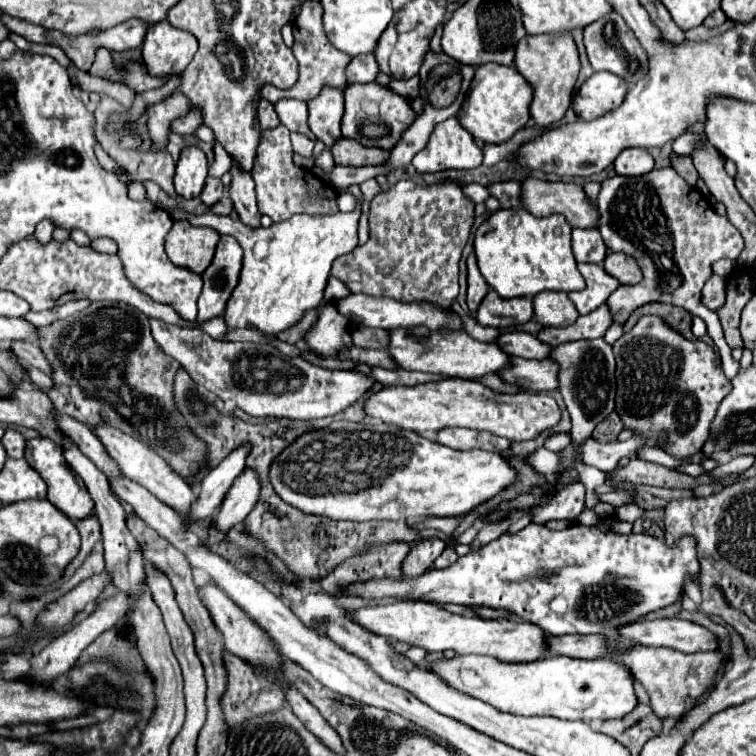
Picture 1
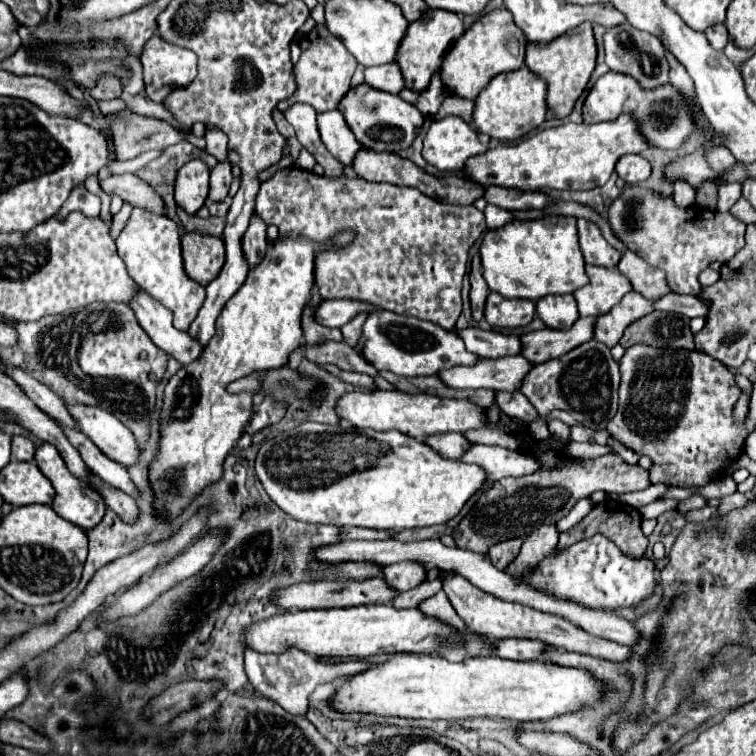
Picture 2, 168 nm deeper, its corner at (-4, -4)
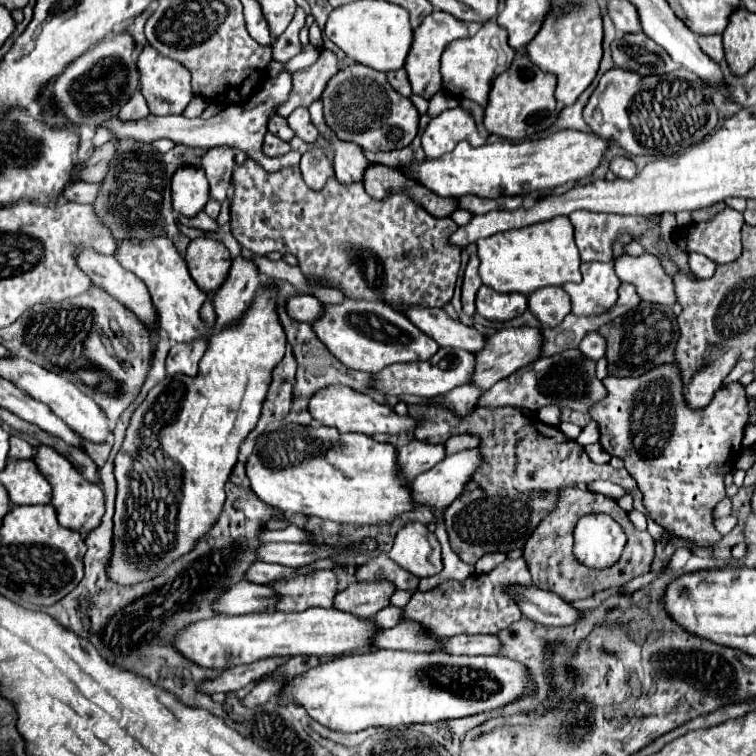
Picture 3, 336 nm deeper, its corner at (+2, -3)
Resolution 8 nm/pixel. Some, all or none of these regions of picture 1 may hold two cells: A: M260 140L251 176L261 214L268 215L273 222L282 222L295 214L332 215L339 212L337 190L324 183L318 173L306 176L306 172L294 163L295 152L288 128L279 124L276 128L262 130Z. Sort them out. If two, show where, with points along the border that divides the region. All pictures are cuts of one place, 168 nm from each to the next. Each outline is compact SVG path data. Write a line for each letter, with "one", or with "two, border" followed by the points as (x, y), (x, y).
A: one

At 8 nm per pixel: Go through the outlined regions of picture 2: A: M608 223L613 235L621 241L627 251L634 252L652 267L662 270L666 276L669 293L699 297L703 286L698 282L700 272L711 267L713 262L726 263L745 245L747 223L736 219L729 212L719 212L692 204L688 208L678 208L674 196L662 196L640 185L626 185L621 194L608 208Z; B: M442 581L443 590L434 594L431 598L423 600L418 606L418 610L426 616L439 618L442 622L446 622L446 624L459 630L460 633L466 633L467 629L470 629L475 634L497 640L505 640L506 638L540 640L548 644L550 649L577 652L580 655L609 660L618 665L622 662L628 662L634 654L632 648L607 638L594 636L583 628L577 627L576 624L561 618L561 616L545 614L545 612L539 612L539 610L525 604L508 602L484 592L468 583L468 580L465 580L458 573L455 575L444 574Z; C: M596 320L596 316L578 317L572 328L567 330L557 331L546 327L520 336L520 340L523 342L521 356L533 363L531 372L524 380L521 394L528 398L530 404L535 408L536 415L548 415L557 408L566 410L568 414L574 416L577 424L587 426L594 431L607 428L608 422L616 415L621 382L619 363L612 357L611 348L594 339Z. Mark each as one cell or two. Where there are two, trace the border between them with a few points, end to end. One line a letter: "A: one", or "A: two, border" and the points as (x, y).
A: one
B: two, border (443, 590), (455, 613), (465, 623), (467, 628)
C: two, border (593, 339), (576, 346), (563, 355), (533, 365)

